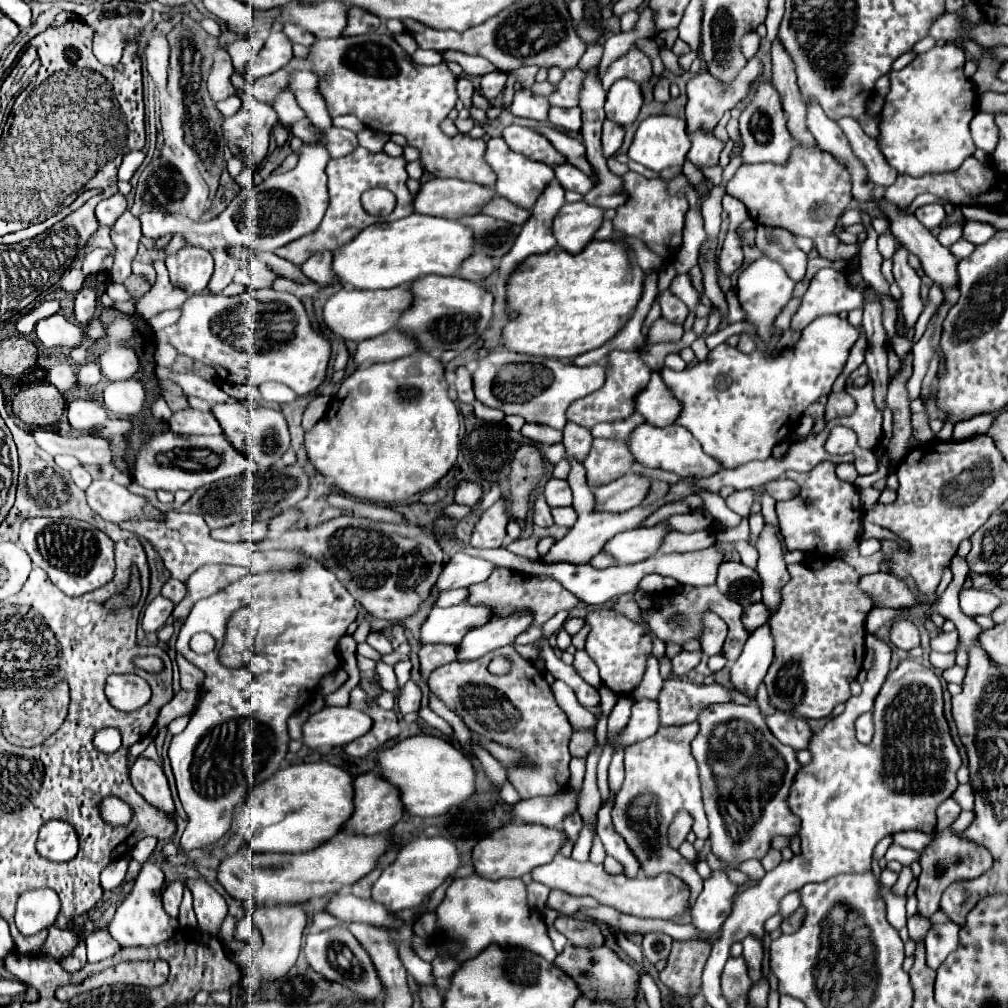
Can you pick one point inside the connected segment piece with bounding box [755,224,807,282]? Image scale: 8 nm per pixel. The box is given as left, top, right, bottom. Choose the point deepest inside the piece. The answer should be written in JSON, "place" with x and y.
{"place":[779,244]}

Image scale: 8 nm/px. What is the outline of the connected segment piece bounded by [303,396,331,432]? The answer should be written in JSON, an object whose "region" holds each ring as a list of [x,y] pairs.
{"region":[[[317,396],[315,400],[309,402],[307,410],[303,412],[303,428],[309,432],[327,412],[327,404],[329,404],[329,396]]]}

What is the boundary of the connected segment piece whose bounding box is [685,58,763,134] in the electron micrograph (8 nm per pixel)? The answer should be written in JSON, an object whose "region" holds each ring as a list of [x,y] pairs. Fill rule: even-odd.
{"region":[[[751,58],[747,62],[747,66],[739,72],[739,76],[731,82],[731,84],[719,84],[719,80],[715,80],[709,72],[697,74],[691,80],[687,80],[687,106],[685,106],[685,116],[687,116],[687,128],[691,130],[691,134],[695,132],[695,128],[707,128],[713,130],[717,126],[717,122],[721,120],[721,116],[735,108],[737,102],[741,102],[747,94],[751,84],[763,74],[763,64],[759,58]]]}

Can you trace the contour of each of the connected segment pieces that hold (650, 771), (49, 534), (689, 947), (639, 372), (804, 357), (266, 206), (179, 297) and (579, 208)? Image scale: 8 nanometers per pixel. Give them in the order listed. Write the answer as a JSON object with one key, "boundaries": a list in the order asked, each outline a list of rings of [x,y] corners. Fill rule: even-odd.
{"boundaries":[[[[683,724],[683,726],[661,726],[657,734],[651,738],[637,742],[629,748],[625,748],[625,782],[621,792],[615,798],[615,808],[613,808],[613,824],[615,830],[623,836],[631,852],[641,864],[643,874],[647,876],[657,876],[663,872],[675,874],[681,878],[689,888],[691,888],[691,906],[695,896],[703,890],[703,878],[697,874],[695,866],[687,862],[681,854],[669,848],[667,844],[667,828],[673,820],[673,816],[685,808],[695,816],[693,832],[697,836],[709,836],[707,828],[707,818],[701,802],[701,784],[699,784],[699,770],[697,762],[691,754],[691,740],[697,736],[699,724]],[[641,796],[653,796],[655,808],[645,814],[645,816],[631,816],[629,808],[633,802]]],[[[27,518],[19,540],[33,564],[43,568],[51,582],[67,596],[83,596],[113,580],[113,540],[87,522],[71,518]]],[[[703,940],[673,942],[667,966],[659,972],[659,980],[681,996],[695,996],[701,990],[701,972],[711,954],[711,944]]],[[[611,350],[607,356],[607,380],[605,384],[591,392],[585,398],[575,400],[569,408],[567,408],[567,420],[585,426],[585,428],[593,428],[597,422],[613,422],[619,418],[627,418],[633,414],[635,410],[635,398],[641,390],[645,390],[645,386],[651,380],[651,368],[641,360],[639,352],[621,352],[621,350]]],[[[823,316],[819,320],[813,320],[803,330],[801,340],[793,348],[787,348],[783,352],[773,350],[773,358],[767,358],[759,350],[743,354],[737,348],[719,344],[709,352],[709,358],[705,362],[699,362],[693,368],[685,368],[683,372],[663,368],[661,376],[665,384],[675,392],[675,396],[683,402],[679,424],[685,426],[701,442],[703,450],[715,456],[725,468],[737,468],[751,460],[767,460],[771,456],[771,450],[797,428],[805,408],[831,392],[831,386],[841,374],[855,342],[857,330],[847,320],[841,320],[839,316]]],[[[303,146],[299,164],[279,176],[269,176],[267,178],[267,188],[253,188],[239,192],[233,202],[215,218],[207,222],[195,222],[187,216],[181,214],[167,214],[167,212],[147,212],[141,214],[141,226],[143,234],[149,238],[161,238],[165,234],[173,236],[182,234],[188,245],[199,246],[211,252],[215,258],[215,272],[209,282],[209,292],[221,292],[227,284],[231,284],[235,272],[239,268],[245,268],[249,260],[255,260],[257,254],[261,252],[273,252],[275,250],[275,240],[293,240],[301,238],[307,232],[313,232],[321,220],[323,212],[327,210],[329,204],[329,194],[327,194],[327,150],[323,146]],[[235,244],[241,244],[247,248],[249,256],[245,260],[239,260],[231,256],[227,250]]],[[[155,260],[153,268],[157,272],[155,286],[139,302],[135,302],[135,308],[137,308],[135,314],[143,320],[149,320],[151,316],[155,316],[163,310],[179,308],[187,300],[187,292],[171,284],[163,260]]],[[[587,202],[565,204],[553,224],[559,246],[571,254],[579,254],[593,240],[603,222],[603,214],[603,208]]]]}

